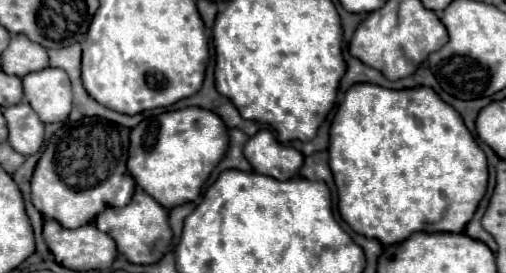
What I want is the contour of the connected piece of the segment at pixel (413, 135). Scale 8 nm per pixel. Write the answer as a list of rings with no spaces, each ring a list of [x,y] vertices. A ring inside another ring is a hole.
[[[355,84],[345,92],[345,100],[337,108],[337,114],[335,114],[333,122],[331,122],[329,136],[331,136],[331,142],[329,142],[329,166],[331,166],[333,178],[335,178],[335,186],[337,186],[341,218],[357,234],[361,234],[365,238],[375,238],[385,246],[403,242],[415,232],[463,232],[465,224],[471,220],[473,212],[477,210],[479,200],[483,198],[483,194],[487,190],[489,174],[487,174],[487,158],[485,158],[483,150],[479,148],[479,144],[475,142],[471,132],[465,128],[461,116],[455,112],[455,108],[445,104],[437,96],[437,92],[433,88],[419,86],[419,88],[409,88],[409,90],[389,90],[389,88],[381,88],[377,84]]]

